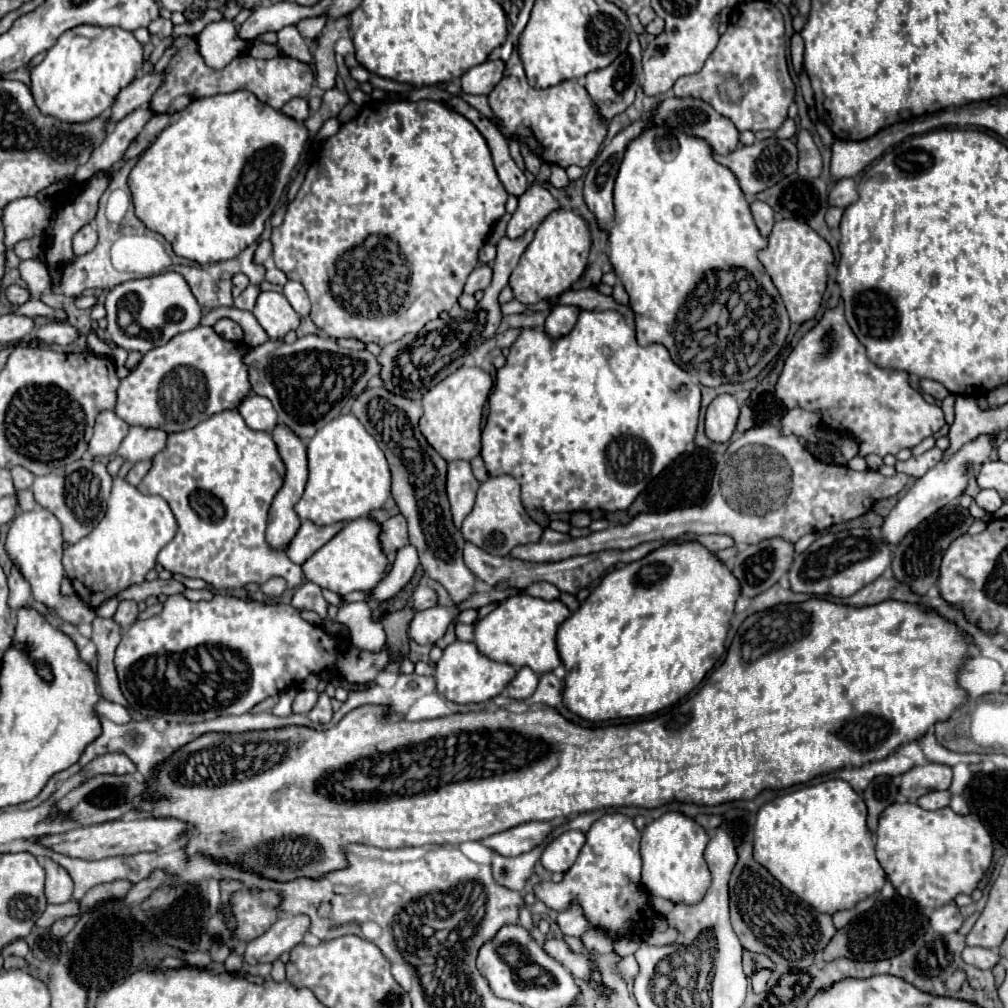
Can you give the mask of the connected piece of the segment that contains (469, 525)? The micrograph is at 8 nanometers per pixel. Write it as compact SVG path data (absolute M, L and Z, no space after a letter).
M496 476L480 484L476 504L462 524L462 534L468 542L480 546L488 554L508 556L516 546L538 542L544 534L544 528L526 514L520 502L520 484L512 476Z

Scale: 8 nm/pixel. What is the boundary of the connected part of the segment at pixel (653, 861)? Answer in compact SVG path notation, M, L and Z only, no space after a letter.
M670 810L662 814L660 818L652 820L642 830L642 842L640 842L640 856L642 856L642 882L646 890L654 896L666 898L670 902L682 902L682 904L694 904L700 902L700 898L706 894L712 874L708 870L708 864L704 860L704 850L710 842L710 836L706 830L690 816Z

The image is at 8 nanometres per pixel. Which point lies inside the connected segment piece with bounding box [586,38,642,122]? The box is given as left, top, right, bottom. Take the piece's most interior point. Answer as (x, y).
(612, 90)

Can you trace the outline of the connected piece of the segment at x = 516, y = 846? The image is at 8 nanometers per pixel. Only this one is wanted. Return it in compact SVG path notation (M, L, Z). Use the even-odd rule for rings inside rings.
M528 822L514 826L506 832L488 836L482 840L482 844L496 850L502 856L518 856L540 846L552 830L554 826L550 822Z

